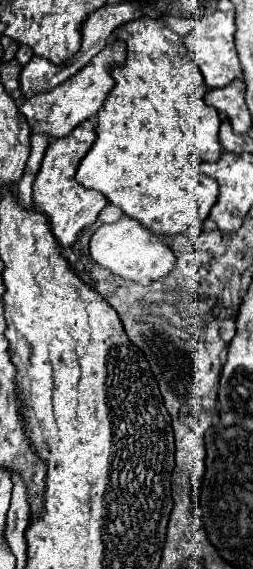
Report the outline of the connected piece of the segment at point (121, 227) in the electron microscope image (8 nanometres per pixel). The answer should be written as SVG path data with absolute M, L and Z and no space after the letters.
M124 215L118 223L112 225L100 225L94 235L90 237L90 255L92 259L110 269L114 275L120 275L124 279L148 285L164 275L174 267L176 257L156 235L152 235L148 229L144 229L136 219L130 219Z

